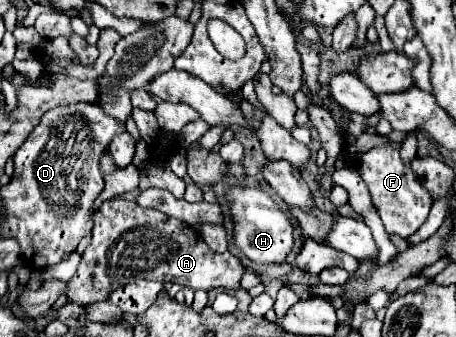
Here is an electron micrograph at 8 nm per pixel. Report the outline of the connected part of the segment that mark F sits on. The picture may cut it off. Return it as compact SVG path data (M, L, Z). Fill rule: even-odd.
M391 142L387 146L375 146L375 148L367 150L365 154L361 154L359 164L363 164L363 182L371 194L375 210L379 212L379 216L383 220L387 234L397 234L401 238L409 238L427 220L433 198L421 186L421 180L411 170L411 164L405 164L401 160L399 148L401 148L399 142Z

